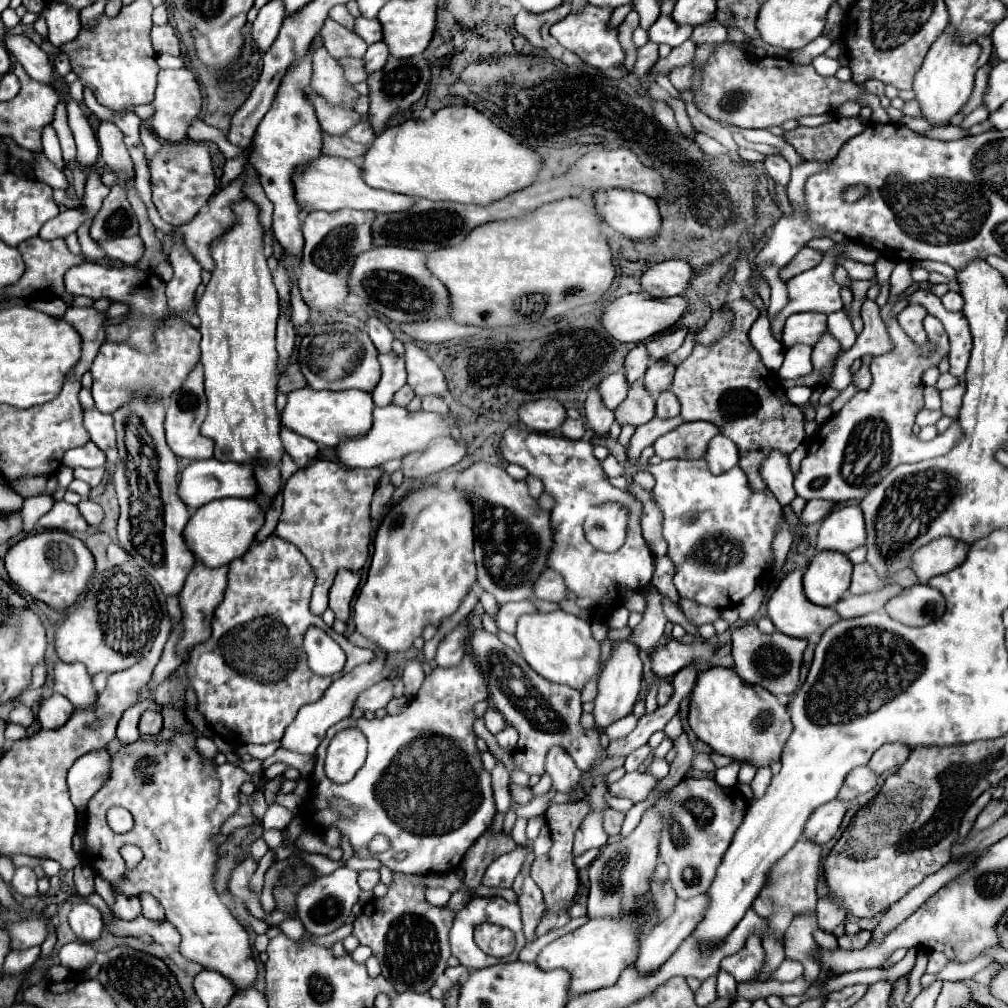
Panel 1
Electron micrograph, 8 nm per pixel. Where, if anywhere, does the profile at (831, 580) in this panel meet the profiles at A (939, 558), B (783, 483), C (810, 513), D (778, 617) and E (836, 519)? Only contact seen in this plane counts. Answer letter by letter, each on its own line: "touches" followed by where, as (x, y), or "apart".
A: apart
B: apart
C: apart
D: touches (808, 597)
E: touches (833, 550)

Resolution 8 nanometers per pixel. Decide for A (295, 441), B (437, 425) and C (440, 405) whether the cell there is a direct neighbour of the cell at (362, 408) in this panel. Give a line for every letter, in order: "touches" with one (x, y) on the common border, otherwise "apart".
A: touches (302, 435)
B: touches (358, 435)
C: apart

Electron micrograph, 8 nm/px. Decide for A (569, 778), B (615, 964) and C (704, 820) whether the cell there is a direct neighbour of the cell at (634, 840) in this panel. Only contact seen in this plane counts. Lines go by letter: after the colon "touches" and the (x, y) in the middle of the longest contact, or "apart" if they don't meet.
A: apart
B: touches (622, 912)
C: touches (661, 822)

